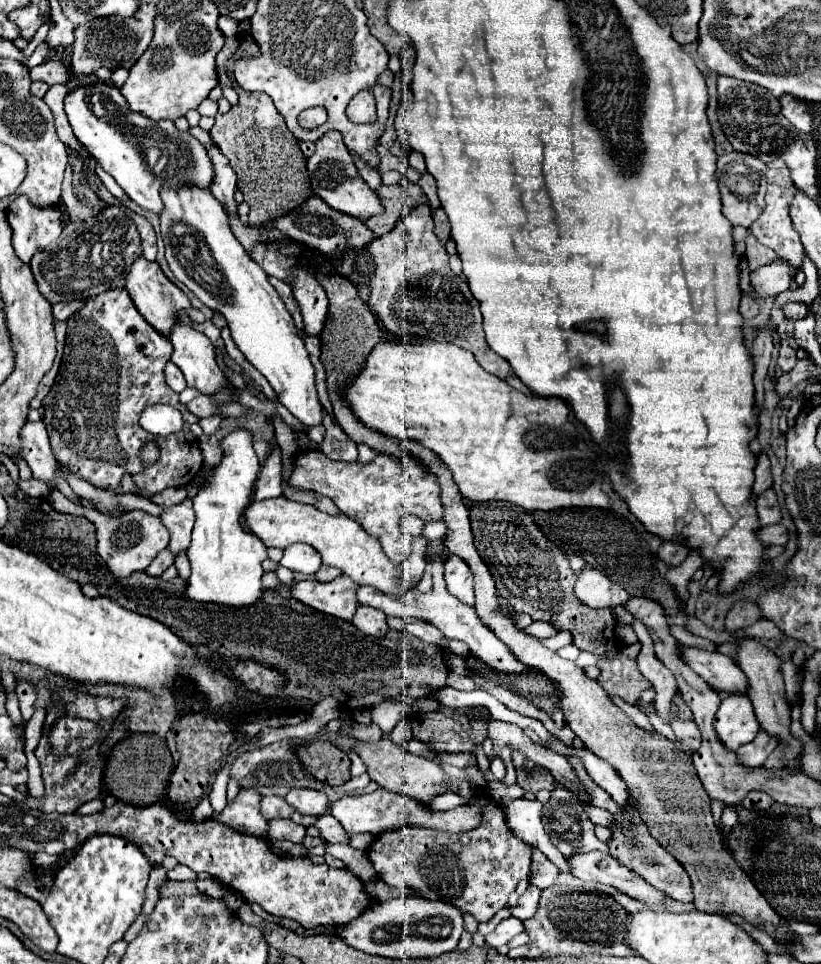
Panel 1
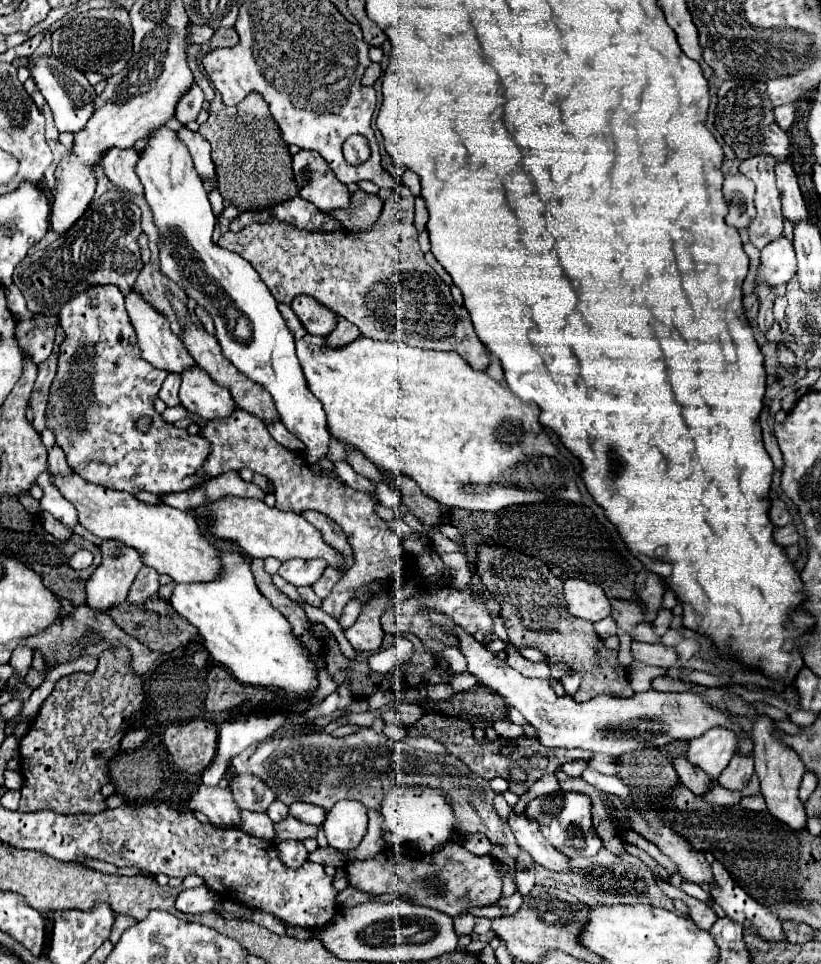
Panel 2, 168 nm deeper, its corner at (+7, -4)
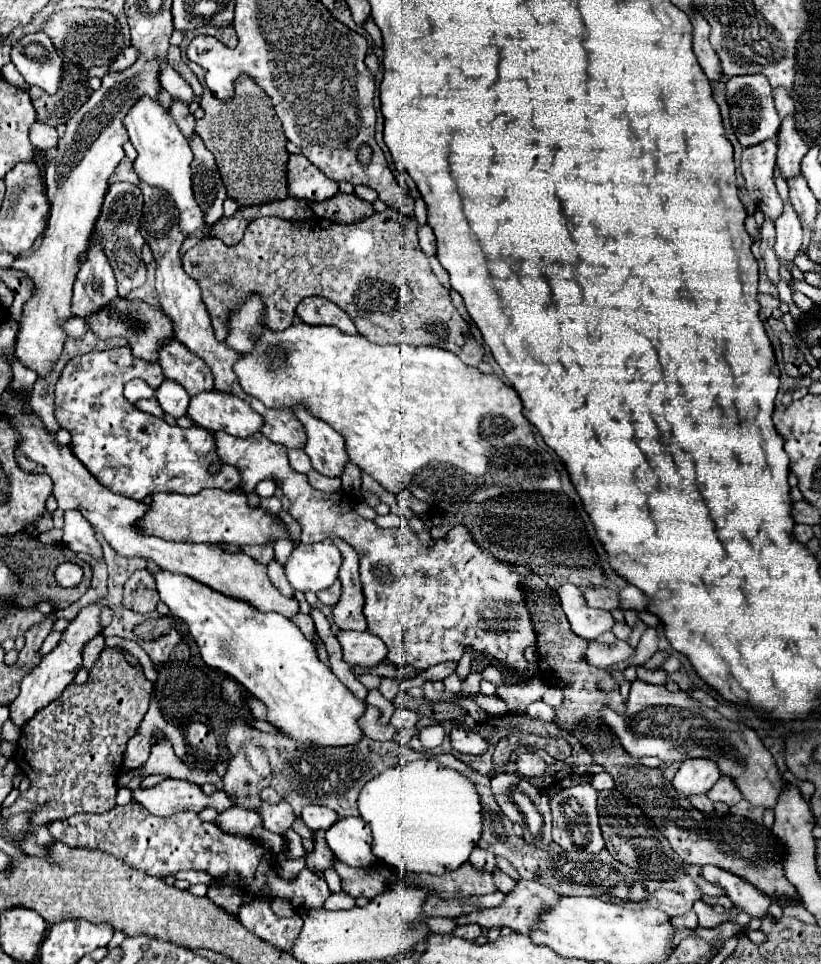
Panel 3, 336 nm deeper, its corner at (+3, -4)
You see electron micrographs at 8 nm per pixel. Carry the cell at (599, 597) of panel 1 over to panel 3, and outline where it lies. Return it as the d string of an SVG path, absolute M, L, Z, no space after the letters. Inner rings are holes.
M564 584L558 588L562 608L568 616L572 632L584 640L596 640L602 632L612 630L614 618L608 610L596 610L586 604L580 588L574 584Z

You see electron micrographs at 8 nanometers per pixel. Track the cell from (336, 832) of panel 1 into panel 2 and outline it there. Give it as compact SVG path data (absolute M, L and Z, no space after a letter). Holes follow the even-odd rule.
M286 816L280 822L274 822L274 830L276 830L276 842L284 842L284 840L306 840L306 838L316 838L316 826L310 824L302 824L300 820L296 820L294 816Z

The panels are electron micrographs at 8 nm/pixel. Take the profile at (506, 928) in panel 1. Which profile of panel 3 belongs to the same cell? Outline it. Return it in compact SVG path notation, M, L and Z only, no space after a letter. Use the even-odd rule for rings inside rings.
M468 924L468 926L458 926L454 930L454 936L460 936L464 940L476 940L482 934L482 928L478 924Z

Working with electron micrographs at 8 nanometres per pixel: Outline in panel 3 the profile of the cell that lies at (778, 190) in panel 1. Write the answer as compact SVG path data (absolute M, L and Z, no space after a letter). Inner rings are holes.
M766 140L762 144L744 148L740 168L754 204L758 204L758 208L764 212L766 220L776 220L784 208L774 184L776 142Z

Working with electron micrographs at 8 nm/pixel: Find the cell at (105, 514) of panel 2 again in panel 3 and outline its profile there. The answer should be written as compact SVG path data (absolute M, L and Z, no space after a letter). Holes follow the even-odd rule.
M18 402L6 410L10 422L20 432L20 446L16 450L16 460L20 468L26 472L46 472L54 482L54 498L58 500L60 510L80 510L82 516L92 524L96 532L104 536L104 540L120 554L130 558L144 558L158 564L162 570L170 570L174 574L186 574L226 596L246 600L262 612L282 612L282 616L292 618L300 608L296 598L282 596L270 582L266 574L266 566L256 562L244 552L226 552L214 544L194 544L194 542L166 542L156 536L141 534L137 522L149 509L148 504L130 500L126 496L114 494L104 488L86 466L72 454L68 446L60 446L52 436L48 436L38 416L26 416Z

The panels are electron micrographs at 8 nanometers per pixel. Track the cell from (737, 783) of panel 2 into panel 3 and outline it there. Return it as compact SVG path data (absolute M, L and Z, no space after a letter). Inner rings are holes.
M720 776L720 780L714 784L714 788L708 792L710 800L716 802L726 802L728 806L734 806L742 800L742 792L738 792L738 786L734 784L734 780L730 780L730 776Z

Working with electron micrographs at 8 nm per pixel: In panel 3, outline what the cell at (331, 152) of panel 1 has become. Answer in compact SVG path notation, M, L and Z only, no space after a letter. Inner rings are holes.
M290 154L288 190L292 196L308 200L308 202L322 202L340 192L338 182L318 172L318 168L314 168L310 160L306 160L306 156L302 154Z

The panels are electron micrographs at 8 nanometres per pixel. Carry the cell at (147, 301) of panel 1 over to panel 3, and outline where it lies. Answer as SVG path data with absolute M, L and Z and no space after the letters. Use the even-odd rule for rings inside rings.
M166 338L158 350L158 362L164 376L174 382L178 380L178 384L182 384L190 396L212 390L212 374L206 362L186 350L178 340Z

